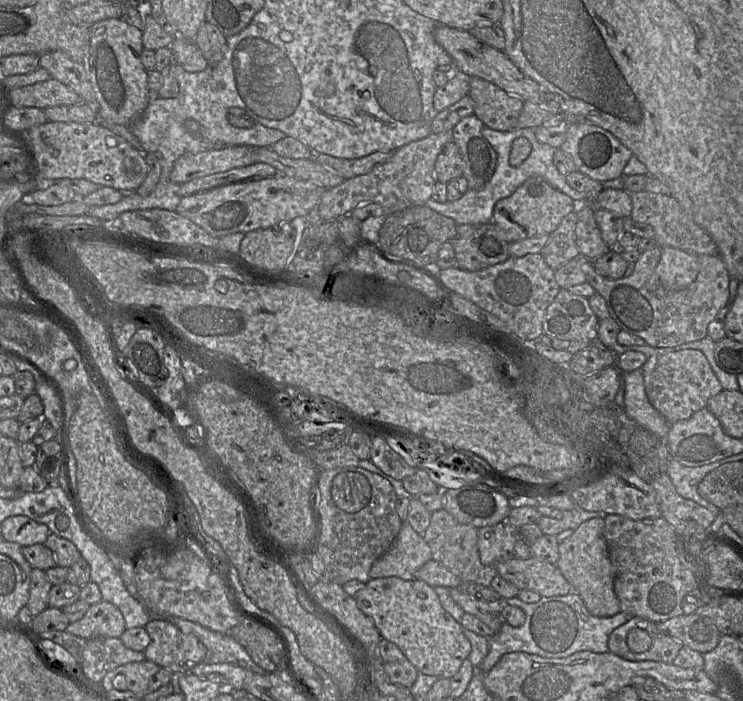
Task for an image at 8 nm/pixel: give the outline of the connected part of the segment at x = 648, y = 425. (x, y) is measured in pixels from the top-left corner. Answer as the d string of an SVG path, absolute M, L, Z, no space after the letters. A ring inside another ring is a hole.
M642 369L624 374L624 410L627 416L658 437L667 437L671 424L651 405L645 392Z

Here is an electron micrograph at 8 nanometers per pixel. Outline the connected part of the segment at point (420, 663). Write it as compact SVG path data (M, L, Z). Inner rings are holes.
M395 576L370 579L354 598L359 609L374 621L381 637L398 646L418 673L451 679L469 657L471 643L461 623L443 608L435 589L426 582L418 579L403 580Z

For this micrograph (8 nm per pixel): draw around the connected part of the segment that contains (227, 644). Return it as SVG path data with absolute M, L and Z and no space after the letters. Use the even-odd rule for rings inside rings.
M175 616L159 618L166 618L166 620L176 625L182 632L196 636L209 651L209 658L204 662L229 663L257 674L268 673L252 660L244 647L229 633L216 632L196 622Z

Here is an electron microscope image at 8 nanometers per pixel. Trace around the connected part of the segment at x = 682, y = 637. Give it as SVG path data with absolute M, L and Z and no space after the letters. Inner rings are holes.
M695 612L657 622L657 627L662 633L679 640L683 646L702 654L713 650L721 638L713 620Z

